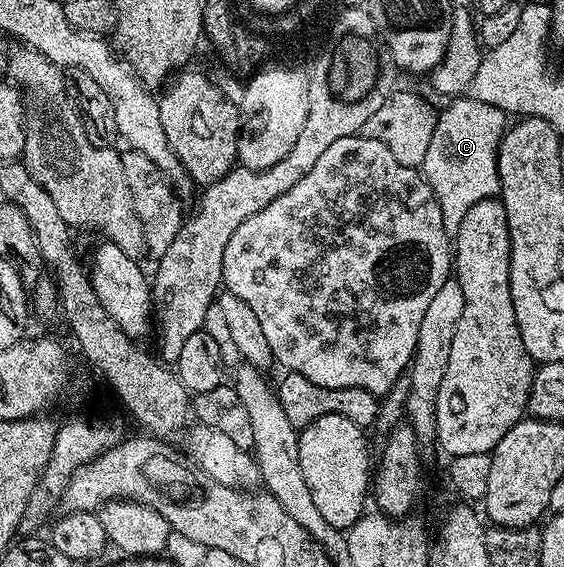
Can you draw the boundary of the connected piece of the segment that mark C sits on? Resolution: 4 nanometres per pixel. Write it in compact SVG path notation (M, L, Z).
M461 95L445 105L448 106L441 108L436 118L422 176L434 191L438 207L442 207L444 229L455 235L474 203L495 198L500 192L498 147L504 138L506 114L490 103L482 103L475 95Z

